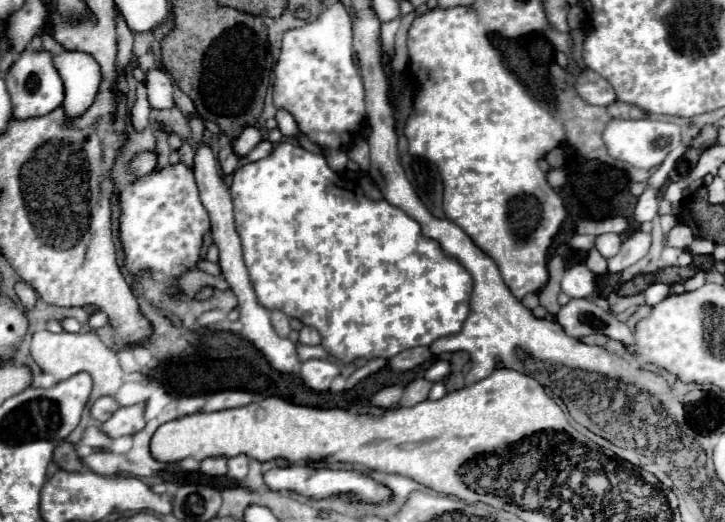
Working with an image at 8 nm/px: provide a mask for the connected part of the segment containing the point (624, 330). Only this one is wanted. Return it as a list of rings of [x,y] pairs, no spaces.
[[[573,298],[557,312],[557,322],[563,326],[565,334],[581,338],[587,334],[605,334],[611,340],[629,344],[633,334],[631,328],[617,320],[613,314],[605,312],[589,298]]]

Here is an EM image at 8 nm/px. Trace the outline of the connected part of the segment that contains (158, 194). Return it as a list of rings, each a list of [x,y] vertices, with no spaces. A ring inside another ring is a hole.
[[[179,162],[163,172],[151,172],[145,180],[125,188],[121,208],[121,242],[129,272],[135,274],[149,268],[177,276],[187,268],[195,268],[203,236],[209,230],[209,216],[199,200],[193,172],[185,164]]]

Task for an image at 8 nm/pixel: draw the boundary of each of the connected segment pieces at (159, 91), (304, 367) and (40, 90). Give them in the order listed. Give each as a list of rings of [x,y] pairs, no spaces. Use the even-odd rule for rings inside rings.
[[[163,70],[147,72],[147,94],[153,108],[173,108],[173,82]]]
[[[307,360],[301,364],[301,376],[305,384],[317,392],[327,390],[337,374],[339,366],[331,360]]]
[[[25,48],[21,52],[21,56],[7,70],[5,84],[7,84],[9,96],[11,96],[15,120],[45,116],[63,104],[63,82],[61,82],[61,76],[53,64],[53,54],[49,54],[49,50],[33,52],[33,50]]]

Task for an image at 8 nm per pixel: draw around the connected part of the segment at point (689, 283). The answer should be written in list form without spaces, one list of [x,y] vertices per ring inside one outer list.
[[[697,270],[695,276],[691,276],[689,280],[683,282],[683,286],[685,286],[685,290],[695,290],[695,288],[701,288],[705,282],[707,282],[707,272],[705,270]]]

